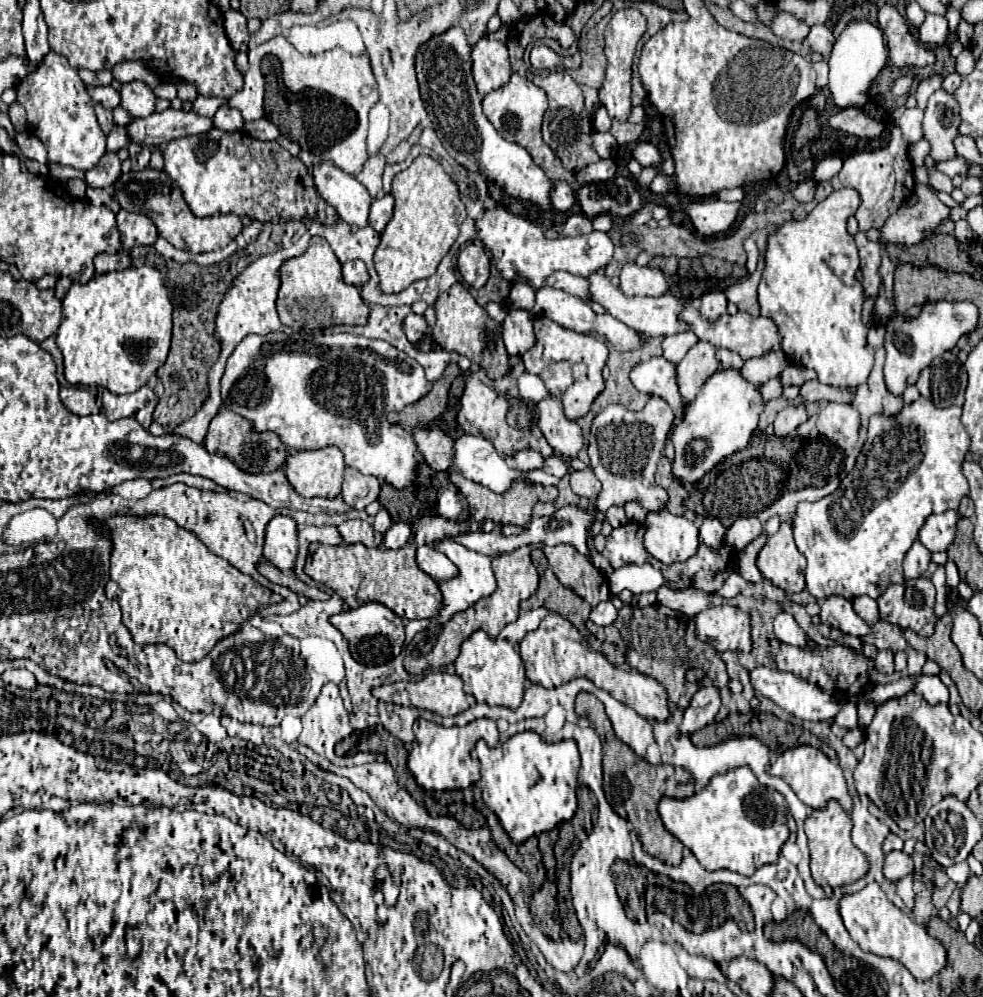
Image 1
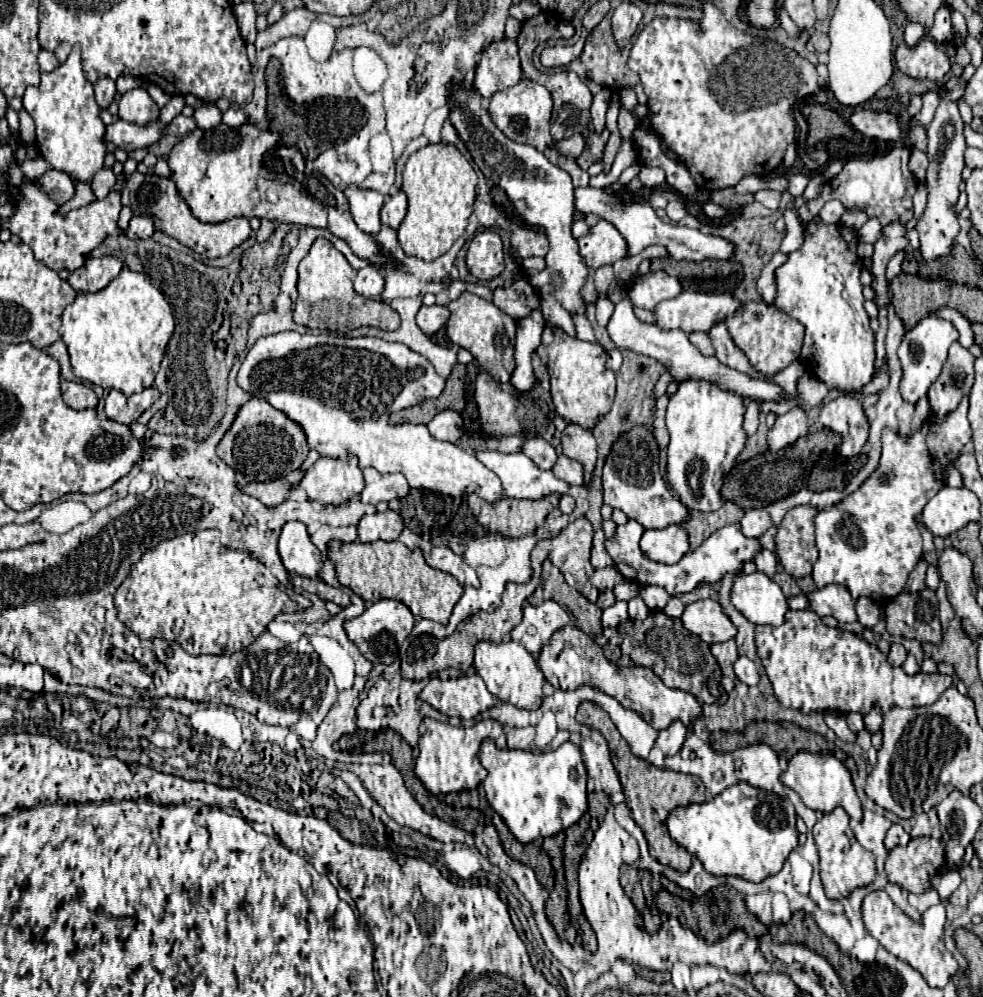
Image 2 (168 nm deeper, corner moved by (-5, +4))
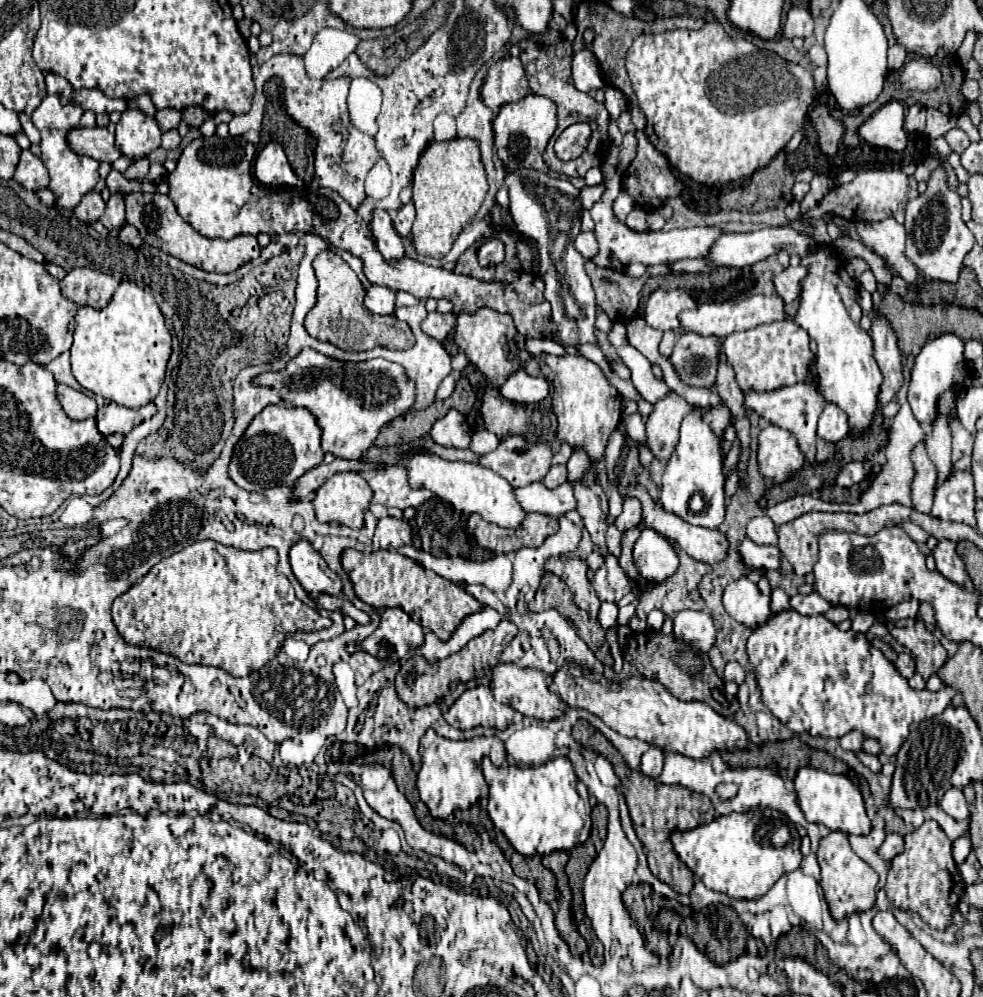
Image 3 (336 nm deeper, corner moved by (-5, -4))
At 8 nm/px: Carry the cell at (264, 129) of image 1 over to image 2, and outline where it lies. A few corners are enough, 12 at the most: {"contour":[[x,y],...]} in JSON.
{"contour":[[230,107],[222,119],[230,127],[250,123],[240,111]]}

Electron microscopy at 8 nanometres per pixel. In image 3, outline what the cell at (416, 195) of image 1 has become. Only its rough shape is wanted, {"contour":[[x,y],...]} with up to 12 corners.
{"contour":[[472,139],[434,141],[412,181],[418,255],[442,259],[488,191]]}

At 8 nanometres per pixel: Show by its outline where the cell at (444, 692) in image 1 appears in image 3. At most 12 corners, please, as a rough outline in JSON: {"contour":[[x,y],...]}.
{"contour":[[490,687],[466,689],[444,719],[456,729],[506,729],[514,709]]}

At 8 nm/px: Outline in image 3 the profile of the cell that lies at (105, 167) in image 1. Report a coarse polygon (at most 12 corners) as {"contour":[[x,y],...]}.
{"contour":[[90,191],[74,209],[78,221],[98,221],[104,213],[100,193]]}

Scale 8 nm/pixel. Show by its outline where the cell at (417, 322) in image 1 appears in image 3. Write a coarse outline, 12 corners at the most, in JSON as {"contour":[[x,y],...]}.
{"contour":[[428,313],[422,331],[438,341],[456,325],[454,313]]}

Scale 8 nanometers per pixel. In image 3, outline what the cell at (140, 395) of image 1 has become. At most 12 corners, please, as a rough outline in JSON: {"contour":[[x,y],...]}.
{"contour":[[110,403],[98,421],[104,435],[124,433],[156,413],[154,403],[134,409]]}

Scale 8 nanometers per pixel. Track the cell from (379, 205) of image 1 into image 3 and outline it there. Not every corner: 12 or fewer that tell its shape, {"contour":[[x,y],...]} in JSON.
{"contour":[[402,205],[394,215],[394,229],[410,237],[414,205]]}

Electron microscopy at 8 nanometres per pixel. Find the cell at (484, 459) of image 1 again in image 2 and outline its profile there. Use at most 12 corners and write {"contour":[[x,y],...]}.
{"contour":[[480,451],[506,497],[536,501],[570,485],[524,453]]}

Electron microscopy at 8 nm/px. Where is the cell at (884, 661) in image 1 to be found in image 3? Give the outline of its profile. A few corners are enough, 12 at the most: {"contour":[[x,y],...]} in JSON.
{"contour":[[900,653],[894,665],[906,679],[914,673],[914,661],[908,653]]}

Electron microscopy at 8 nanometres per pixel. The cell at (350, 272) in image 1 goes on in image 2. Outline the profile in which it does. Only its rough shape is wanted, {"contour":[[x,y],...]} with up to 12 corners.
{"contour":[[372,265],[358,271],[354,289],[366,299],[380,299],[384,277]]}

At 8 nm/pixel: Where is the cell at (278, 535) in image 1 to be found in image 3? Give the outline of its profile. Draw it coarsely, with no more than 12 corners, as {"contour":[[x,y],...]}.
{"contour":[[306,539],[290,547],[290,565],[306,593],[334,595],[340,577]]}

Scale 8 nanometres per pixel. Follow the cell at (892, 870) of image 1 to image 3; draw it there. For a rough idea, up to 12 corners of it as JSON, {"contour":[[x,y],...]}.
{"contour":[[926,821],[904,837],[886,895],[946,929],[964,883],[952,841]]}

